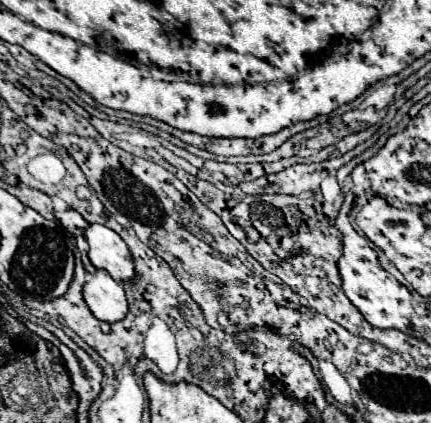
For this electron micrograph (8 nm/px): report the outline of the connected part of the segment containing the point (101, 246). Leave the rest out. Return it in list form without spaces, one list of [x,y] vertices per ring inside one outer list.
[[[91,224],[85,238],[89,242],[89,260],[95,268],[107,270],[117,282],[133,278],[133,256],[117,232],[103,224]]]

